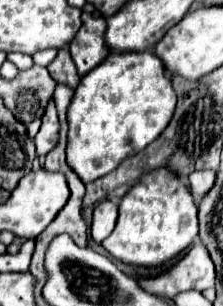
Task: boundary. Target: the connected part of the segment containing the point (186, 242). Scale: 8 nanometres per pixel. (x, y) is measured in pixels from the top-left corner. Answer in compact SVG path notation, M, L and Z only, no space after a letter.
M167 169L143 175L121 199L115 231L101 243L115 259L133 267L161 267L185 251L199 235L197 205L185 183Z

